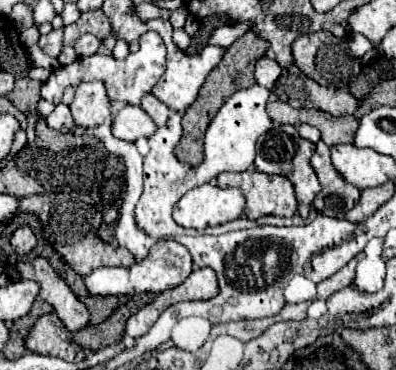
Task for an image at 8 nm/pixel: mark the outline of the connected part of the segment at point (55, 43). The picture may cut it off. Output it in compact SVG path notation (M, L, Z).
M59 28L59 30L51 30L49 34L45 34L45 36L41 36L39 38L39 46L41 46L41 50L45 52L45 54L49 54L49 56L57 56L59 54L59 50L61 50L61 46L63 46L63 28Z

